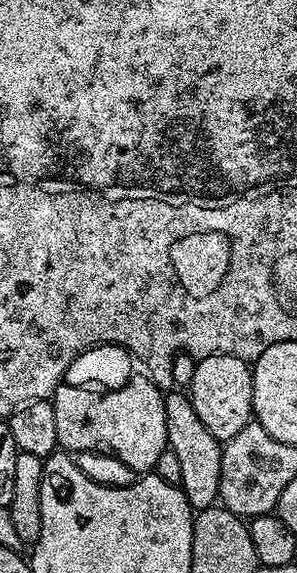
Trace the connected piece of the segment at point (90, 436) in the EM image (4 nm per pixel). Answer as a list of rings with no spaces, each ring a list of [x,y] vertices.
[[[133,374],[124,387],[116,390],[64,383],[57,387],[50,402],[54,421],[58,421],[58,444],[69,453],[109,451],[130,470],[148,473],[155,468],[158,457],[169,450],[164,395],[147,374]]]

